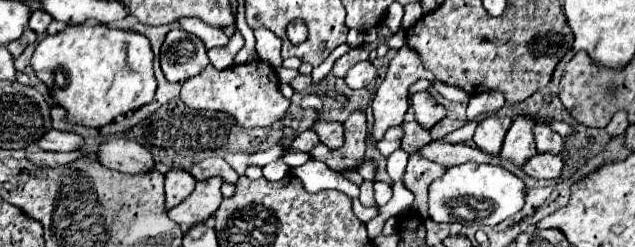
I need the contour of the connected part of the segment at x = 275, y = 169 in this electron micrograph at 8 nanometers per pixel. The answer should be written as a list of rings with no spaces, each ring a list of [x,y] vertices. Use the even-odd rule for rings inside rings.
[[[273,161],[273,163],[269,163],[269,165],[263,167],[263,177],[269,179],[269,181],[279,181],[279,179],[283,179],[289,171],[291,171],[291,167],[289,167],[287,163],[283,163],[283,161]]]

